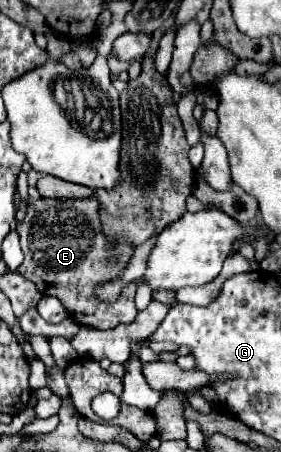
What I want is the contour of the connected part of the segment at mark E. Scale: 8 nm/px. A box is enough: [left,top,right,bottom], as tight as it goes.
[17,197,137,329]

